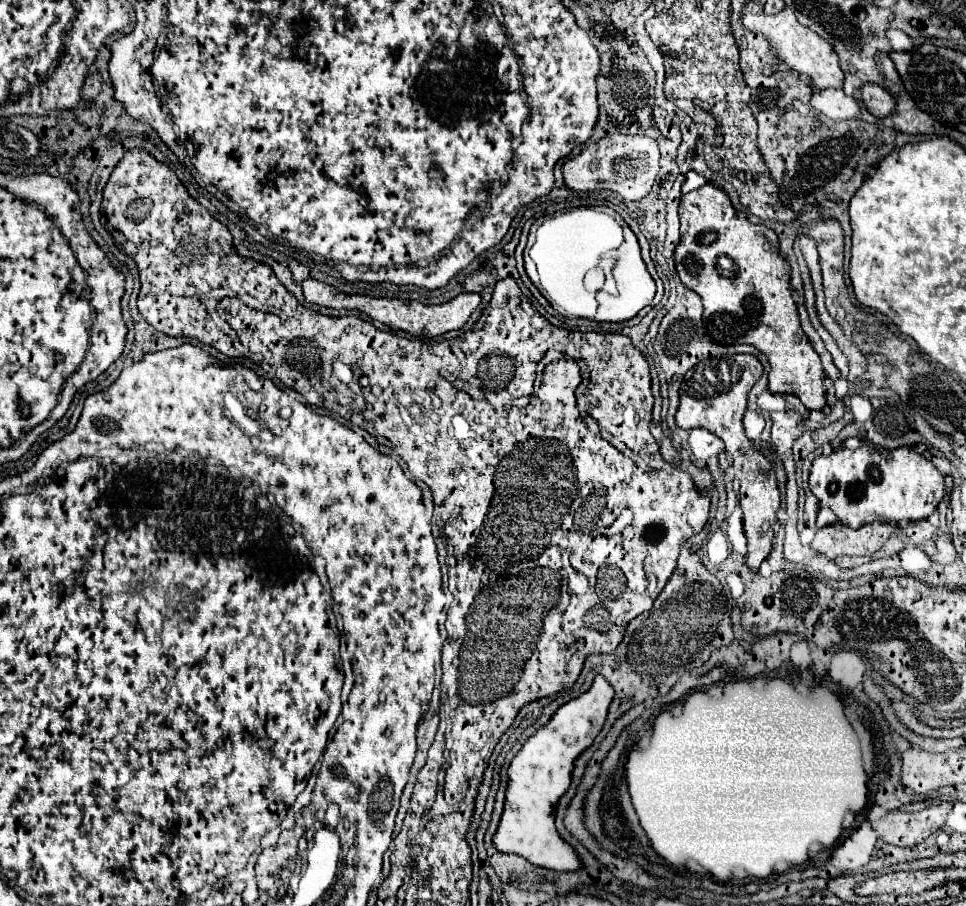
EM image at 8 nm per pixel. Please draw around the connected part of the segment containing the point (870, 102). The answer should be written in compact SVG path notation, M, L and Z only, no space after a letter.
M864 84L860 88L860 98L866 110L874 116L886 118L894 112L894 98L888 94L888 90L880 88L878 84Z

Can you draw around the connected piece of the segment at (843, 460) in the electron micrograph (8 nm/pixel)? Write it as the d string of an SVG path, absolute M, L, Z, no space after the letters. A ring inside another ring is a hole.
M862 442L856 450L836 450L828 456L818 456L810 468L810 490L822 506L830 508L838 520L850 528L860 528L870 522L916 522L928 518L942 502L944 476L938 468L916 450L902 446L884 450Z

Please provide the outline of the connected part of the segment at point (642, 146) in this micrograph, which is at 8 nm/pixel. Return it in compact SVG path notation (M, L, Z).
M608 134L598 142L586 146L578 156L566 160L562 164L564 184L578 192L592 190L612 190L618 192L624 200L640 200L644 198L658 172L660 152L654 138L648 136L626 136L626 134Z

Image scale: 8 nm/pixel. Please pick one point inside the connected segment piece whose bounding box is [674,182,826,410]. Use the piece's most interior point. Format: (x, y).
(736, 266)

